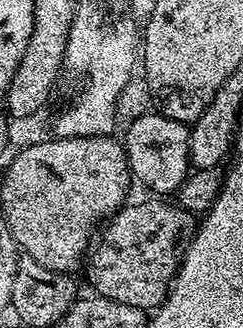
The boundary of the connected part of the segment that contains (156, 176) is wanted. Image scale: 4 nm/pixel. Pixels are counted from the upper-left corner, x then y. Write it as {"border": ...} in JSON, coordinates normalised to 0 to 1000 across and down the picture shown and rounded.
{"border":[[[650,345],[572,351],[523,387],[523,424],[502,427],[523,457],[523,497],[539,530],[626,582],[638,601],[704,601],[765,552],[786,509],[786,457],[774,454],[786,402],[774,378],[733,375]]]}

